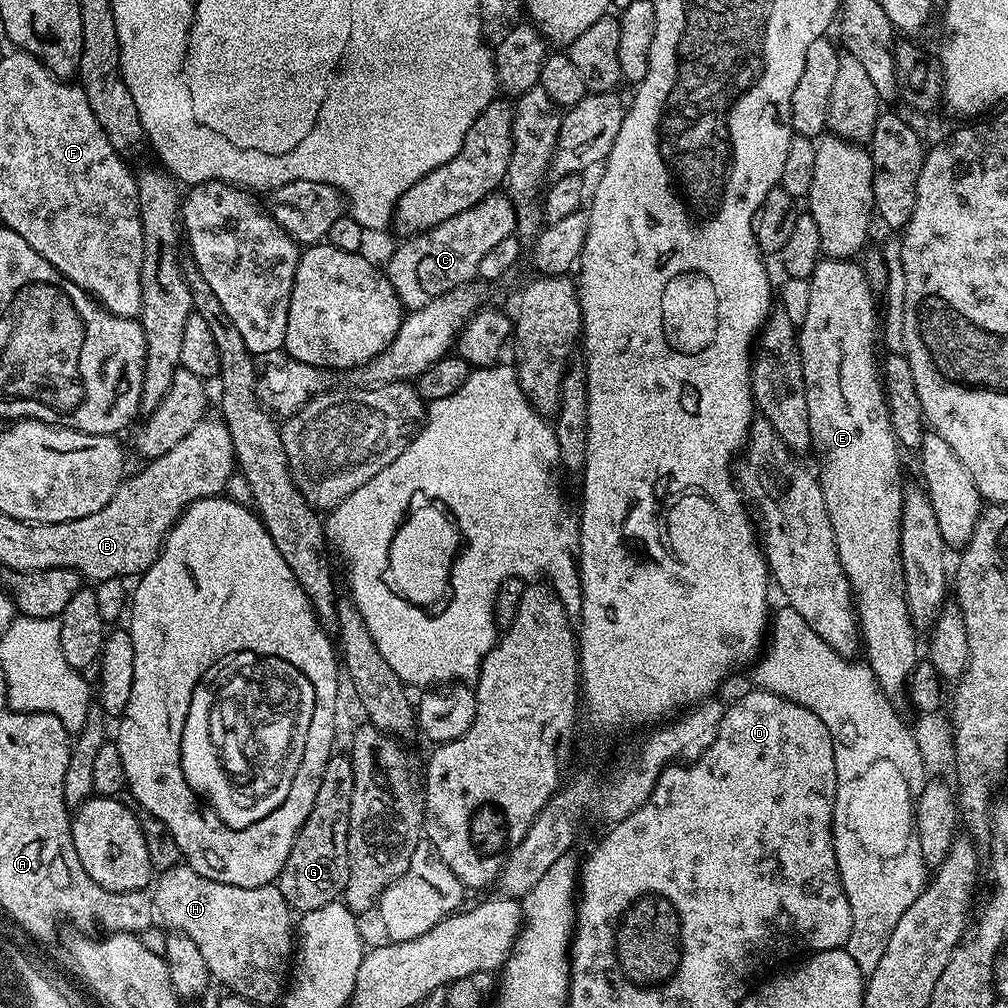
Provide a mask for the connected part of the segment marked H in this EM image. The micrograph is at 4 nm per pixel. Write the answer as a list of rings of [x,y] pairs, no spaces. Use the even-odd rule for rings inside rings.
[[[181,862],[159,873],[154,880],[155,888],[154,907],[159,919],[172,932],[180,932],[190,938],[194,946],[198,946],[202,958],[206,958],[213,981],[221,980],[228,987],[225,989],[244,1000],[252,1000],[257,1006],[272,1004],[275,1000],[277,1003],[281,999],[290,976],[290,961],[294,956],[294,912],[275,883],[257,888],[230,886],[226,882],[214,882],[214,878],[206,878],[198,874],[198,870]]]

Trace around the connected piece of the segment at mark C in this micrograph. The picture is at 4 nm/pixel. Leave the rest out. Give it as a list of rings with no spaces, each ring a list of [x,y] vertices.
[[[503,191],[491,192],[482,202],[446,218],[438,226],[417,236],[409,236],[392,252],[388,260],[386,275],[394,288],[401,305],[415,310],[426,306],[434,298],[455,288],[462,288],[477,279],[482,258],[502,242],[502,238],[513,235],[516,230],[516,206],[511,195],[503,196]]]

